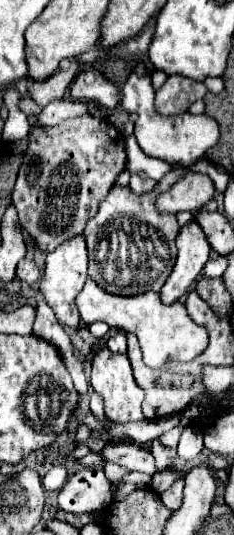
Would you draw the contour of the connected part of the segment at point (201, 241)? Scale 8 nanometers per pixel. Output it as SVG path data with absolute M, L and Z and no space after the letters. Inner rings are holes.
M191 220L189 224L181 226L177 236L177 250L179 254L175 268L159 292L165 304L177 302L177 298L187 294L187 290L201 274L201 268L209 262L211 244L203 234L203 228L197 224L197 220Z

